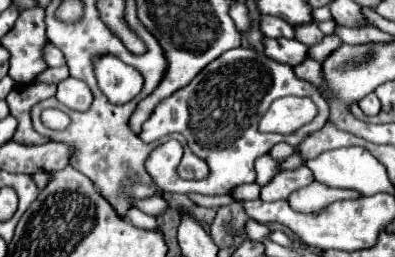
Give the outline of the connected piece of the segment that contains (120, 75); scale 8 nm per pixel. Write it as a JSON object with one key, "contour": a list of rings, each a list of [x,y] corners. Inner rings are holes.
{"contour":[[[100,55],[92,59],[94,75],[102,93],[114,105],[124,105],[132,101],[144,87],[144,77],[138,69],[122,63],[114,55]]]}

